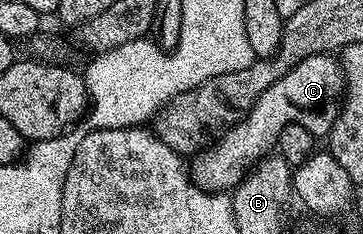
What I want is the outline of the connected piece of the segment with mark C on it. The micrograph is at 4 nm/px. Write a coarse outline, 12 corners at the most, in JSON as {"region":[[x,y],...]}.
{"region":[[337,57],[280,76],[193,155],[190,177],[233,191],[295,122],[329,135],[343,93]]}

